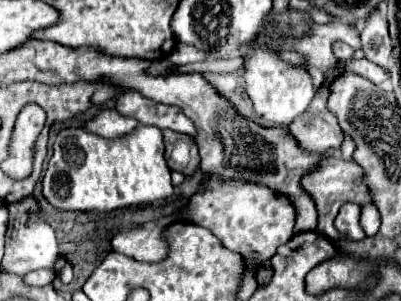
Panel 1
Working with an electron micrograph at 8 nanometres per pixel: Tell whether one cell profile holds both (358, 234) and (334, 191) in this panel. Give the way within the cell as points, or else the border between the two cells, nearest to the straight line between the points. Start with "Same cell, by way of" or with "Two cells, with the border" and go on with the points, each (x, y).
Two cells, with the border (343, 237), (334, 224), (340, 208), (348, 202), (361, 206)

